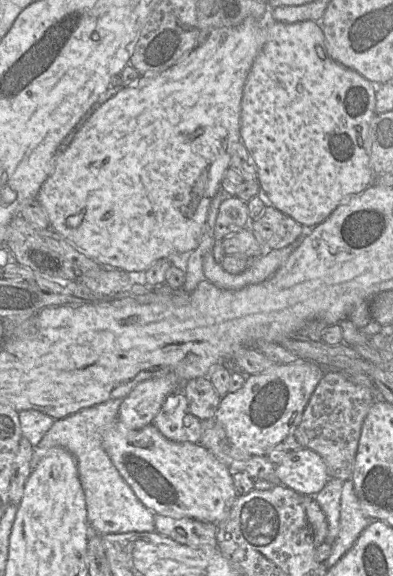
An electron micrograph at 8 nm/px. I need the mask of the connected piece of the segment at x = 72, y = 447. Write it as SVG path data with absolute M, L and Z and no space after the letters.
M122 399L109 400L55 420L39 444L33 447L30 462L32 471L53 447L62 447L74 456L85 495L88 524L93 533L100 535L155 531L155 514L136 497L103 447L103 434L116 421L121 402Z

